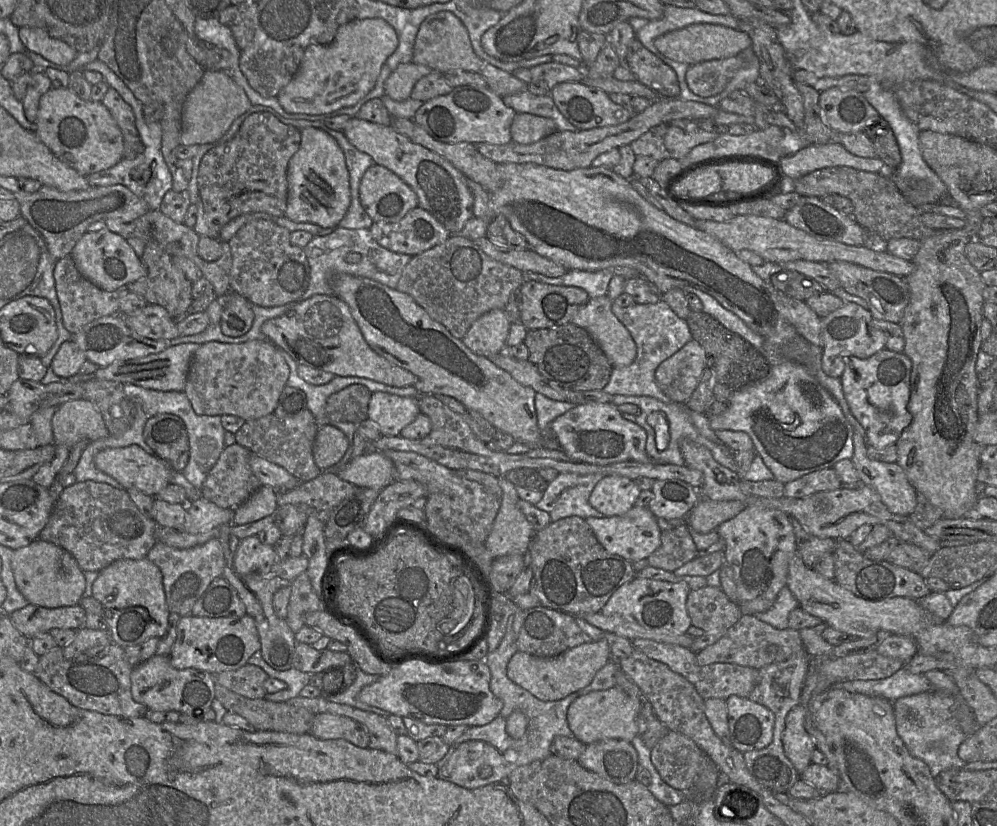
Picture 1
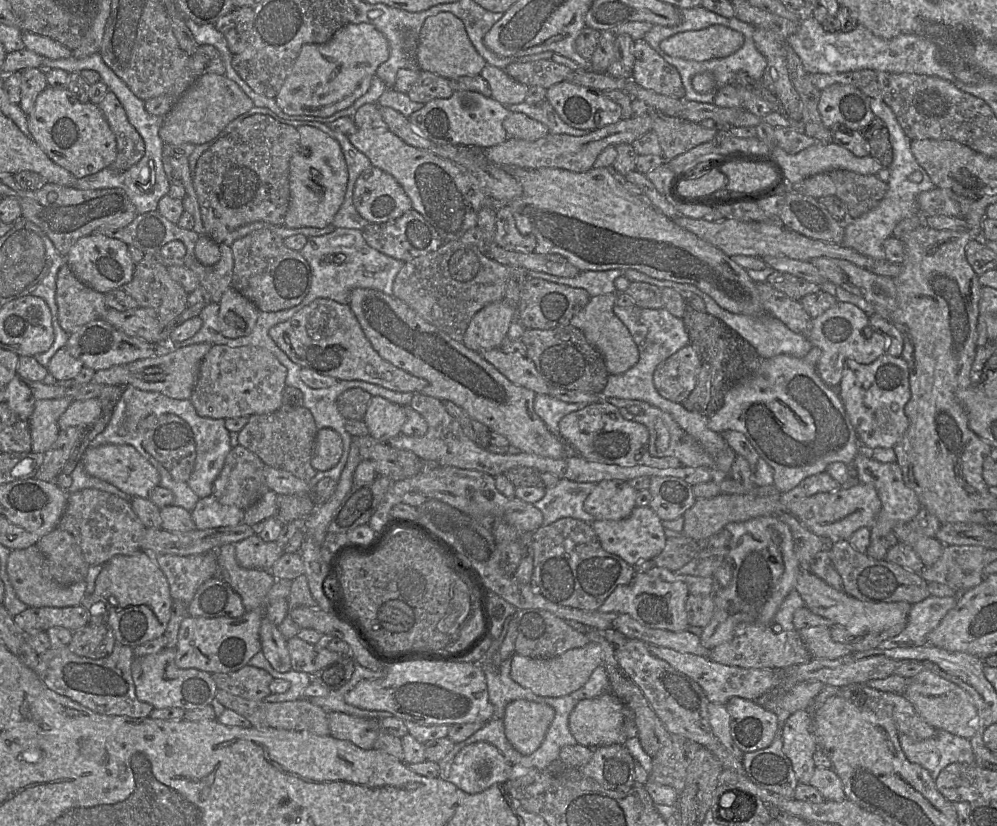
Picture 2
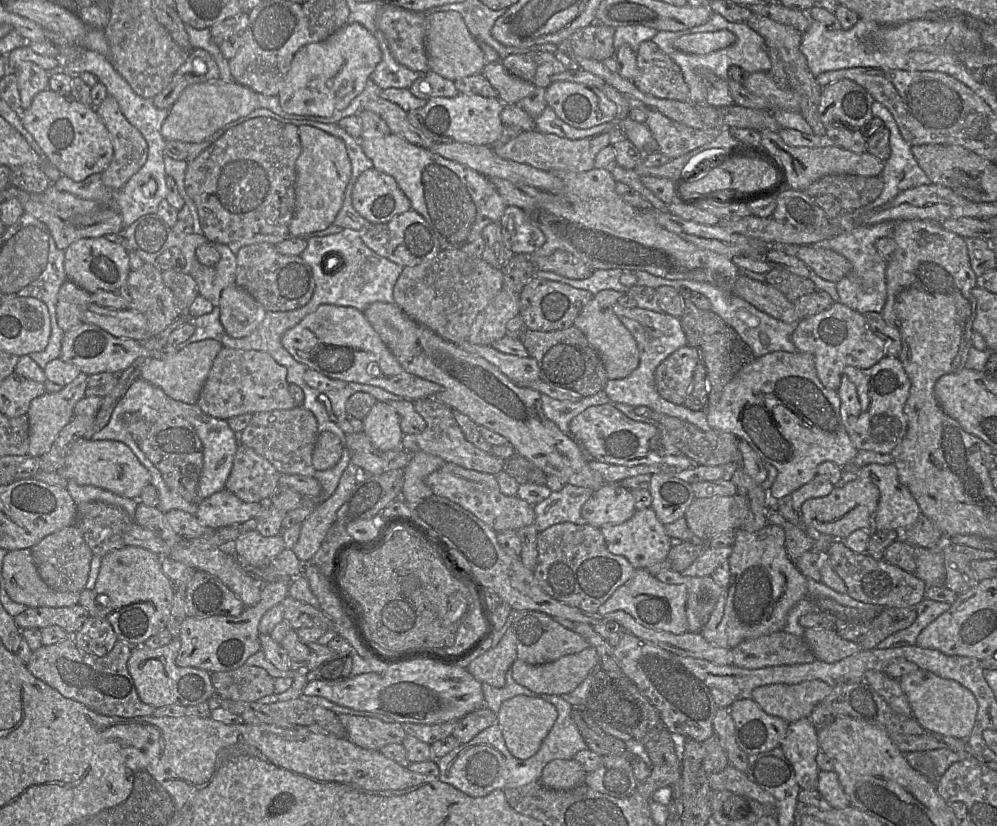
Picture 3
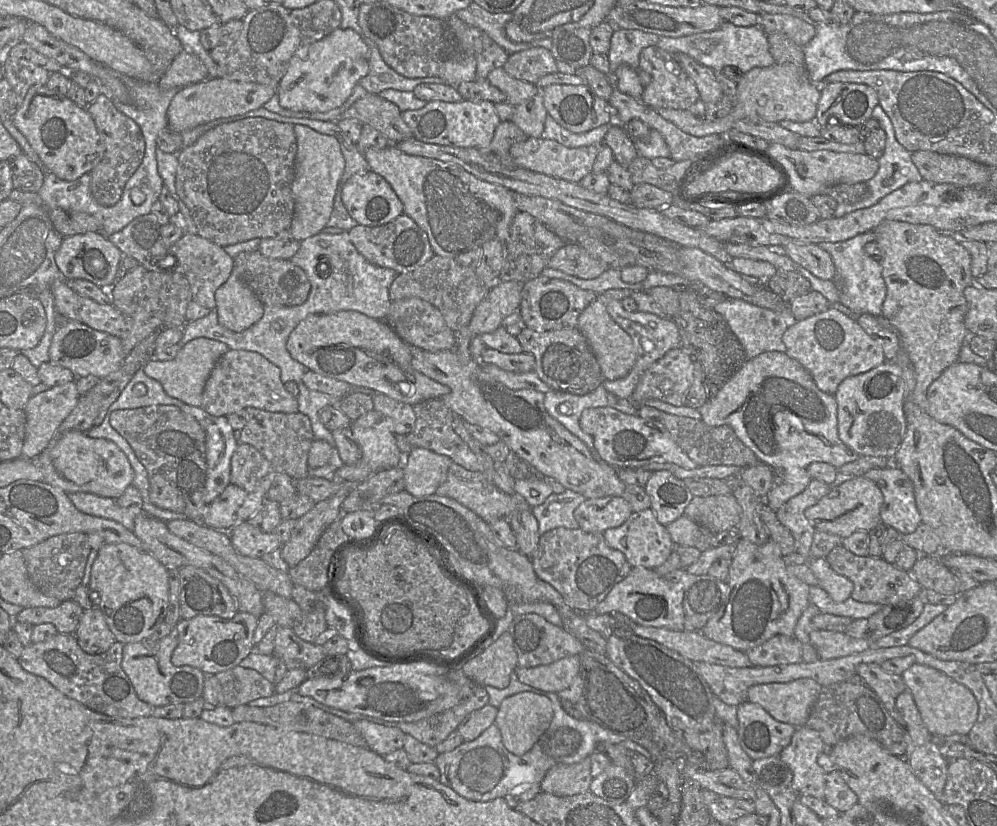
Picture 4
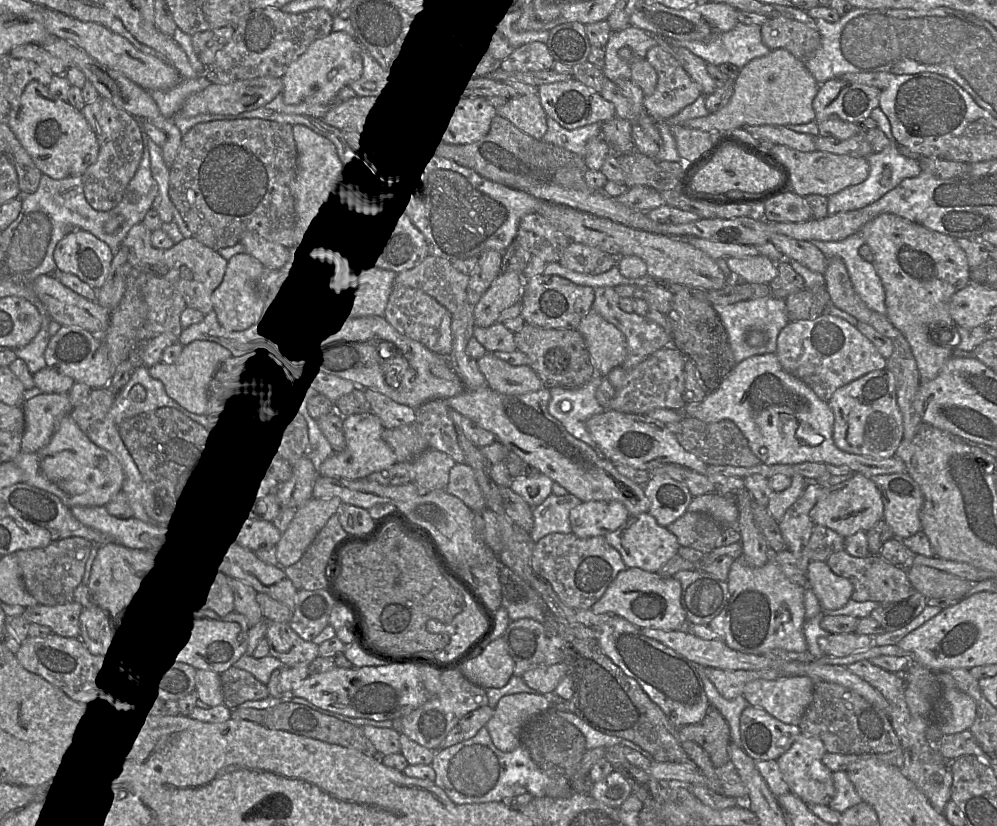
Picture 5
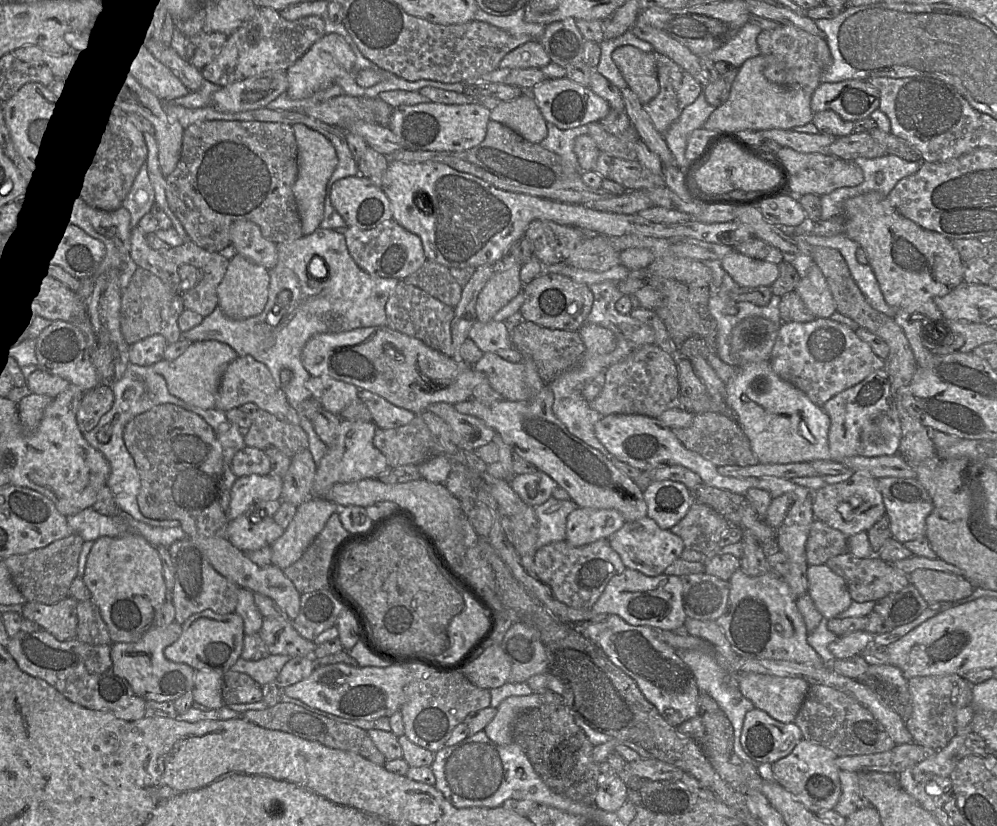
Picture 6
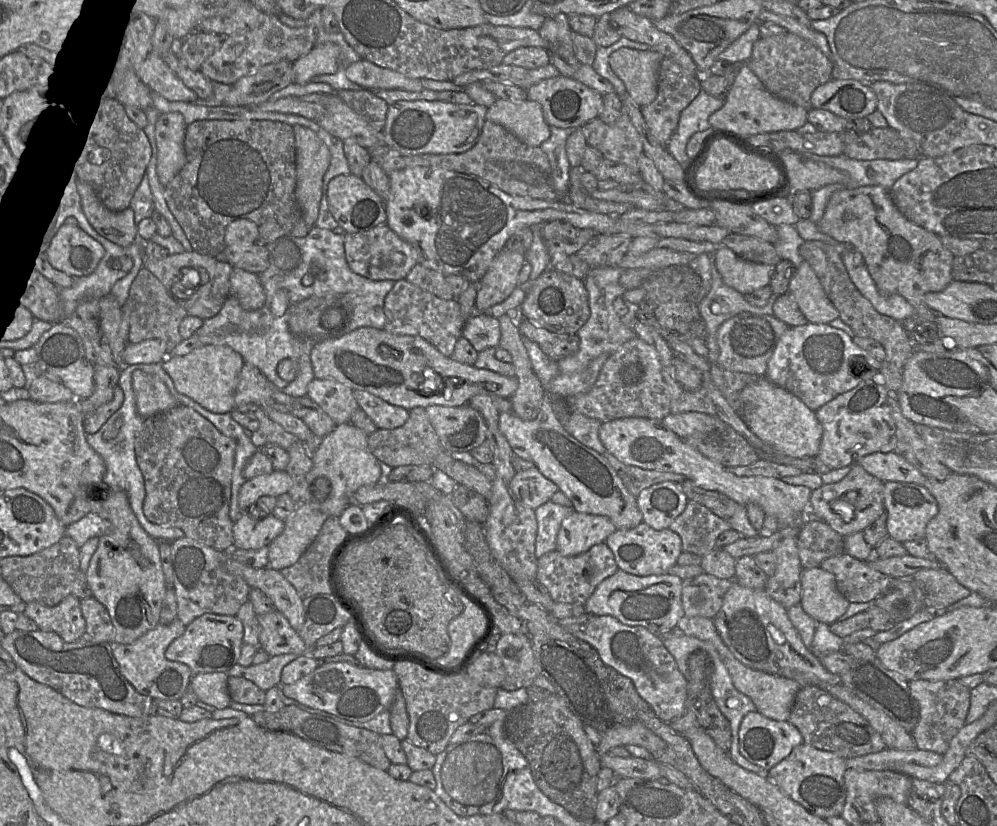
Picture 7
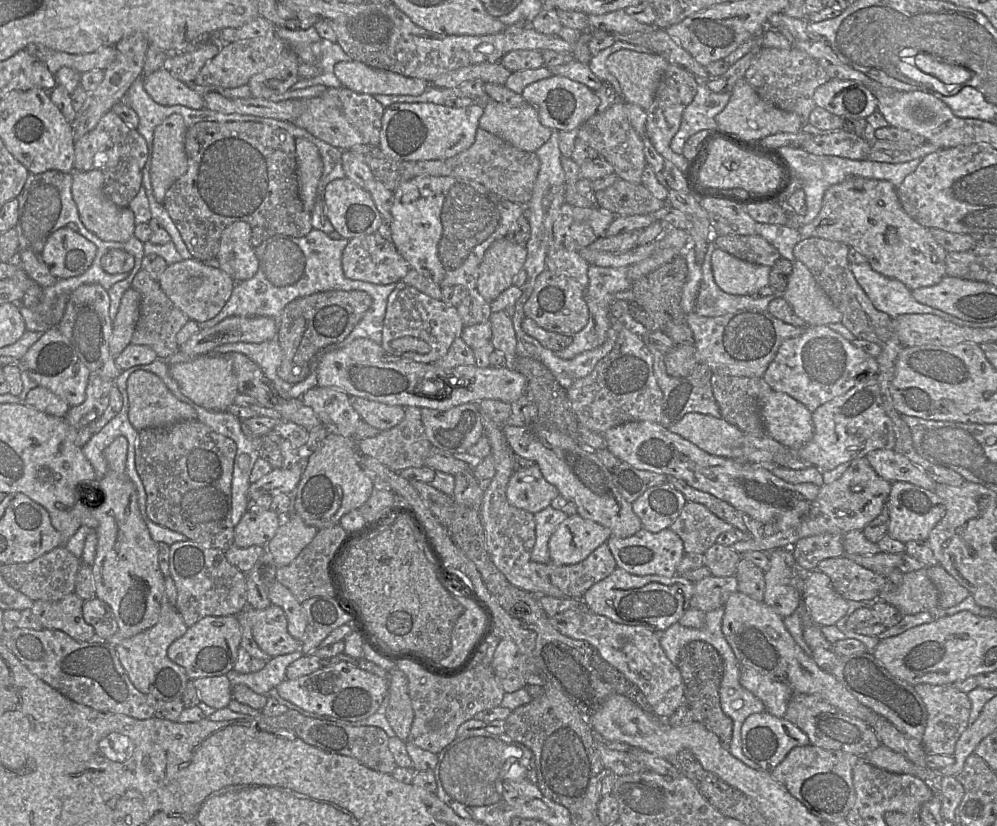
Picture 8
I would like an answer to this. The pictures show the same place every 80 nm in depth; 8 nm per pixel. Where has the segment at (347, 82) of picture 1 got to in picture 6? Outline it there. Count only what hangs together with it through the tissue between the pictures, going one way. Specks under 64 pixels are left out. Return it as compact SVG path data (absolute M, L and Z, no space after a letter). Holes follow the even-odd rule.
M337 33L326 34L286 70L288 80L286 93L292 99L310 97L315 92L329 88L338 77L350 72L355 61L354 52L341 35Z

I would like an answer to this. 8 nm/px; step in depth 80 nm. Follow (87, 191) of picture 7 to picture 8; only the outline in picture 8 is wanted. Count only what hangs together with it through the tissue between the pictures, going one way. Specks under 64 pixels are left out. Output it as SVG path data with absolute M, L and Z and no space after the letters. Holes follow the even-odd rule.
M93 170L87 172L72 171L72 196L84 226L103 241L126 242L134 236L135 217L128 208L120 208L103 193L103 174Z

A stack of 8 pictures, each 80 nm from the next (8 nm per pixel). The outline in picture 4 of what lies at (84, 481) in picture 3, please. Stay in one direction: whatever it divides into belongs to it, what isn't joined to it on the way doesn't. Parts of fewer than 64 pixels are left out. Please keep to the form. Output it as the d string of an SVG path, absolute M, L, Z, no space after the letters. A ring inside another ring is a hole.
M69 431L56 435L50 444L35 458L30 459L40 467L44 482L58 487L66 493L87 492L101 497L118 498L132 485L134 471L125 453L112 441L102 438L91 438L86 433Z

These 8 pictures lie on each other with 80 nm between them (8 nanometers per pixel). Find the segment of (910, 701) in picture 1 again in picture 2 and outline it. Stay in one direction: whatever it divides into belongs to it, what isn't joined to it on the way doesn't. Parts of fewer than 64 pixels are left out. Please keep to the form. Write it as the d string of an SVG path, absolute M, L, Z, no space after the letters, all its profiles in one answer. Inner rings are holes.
M936 730L933 737L920 741L900 733L899 740L907 759L928 770L934 780L950 764L974 764L976 760L981 762L973 752L970 739L945 730Z

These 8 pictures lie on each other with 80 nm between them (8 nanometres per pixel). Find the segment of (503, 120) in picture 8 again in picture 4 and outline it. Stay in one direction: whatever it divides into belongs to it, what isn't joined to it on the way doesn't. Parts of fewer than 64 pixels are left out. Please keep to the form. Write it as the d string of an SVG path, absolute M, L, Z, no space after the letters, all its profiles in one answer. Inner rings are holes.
M542 92L514 107L511 121L528 137L540 138L544 130L548 112L544 106Z

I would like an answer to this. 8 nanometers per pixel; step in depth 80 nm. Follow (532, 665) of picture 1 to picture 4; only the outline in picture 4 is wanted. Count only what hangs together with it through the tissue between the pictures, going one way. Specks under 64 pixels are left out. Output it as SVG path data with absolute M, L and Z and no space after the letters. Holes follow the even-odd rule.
M572 655L549 665L532 668L517 667L515 673L523 684L545 692L558 693L567 689L580 673L580 657Z

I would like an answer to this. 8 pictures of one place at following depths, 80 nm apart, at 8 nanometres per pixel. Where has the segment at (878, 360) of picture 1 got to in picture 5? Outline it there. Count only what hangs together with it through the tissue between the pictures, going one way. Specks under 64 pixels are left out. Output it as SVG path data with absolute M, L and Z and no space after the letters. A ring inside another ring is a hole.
M885 368L869 372L838 388L827 403L834 414L833 440L840 450L875 459L896 456L904 428L891 371Z

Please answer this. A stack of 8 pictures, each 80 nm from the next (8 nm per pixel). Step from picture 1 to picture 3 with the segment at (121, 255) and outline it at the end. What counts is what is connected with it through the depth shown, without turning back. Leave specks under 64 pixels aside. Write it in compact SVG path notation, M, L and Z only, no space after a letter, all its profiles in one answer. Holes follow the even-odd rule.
M106 236L81 238L73 242L64 251L64 255L67 279L91 294L97 290L118 291L131 272L128 252L123 246L109 240Z

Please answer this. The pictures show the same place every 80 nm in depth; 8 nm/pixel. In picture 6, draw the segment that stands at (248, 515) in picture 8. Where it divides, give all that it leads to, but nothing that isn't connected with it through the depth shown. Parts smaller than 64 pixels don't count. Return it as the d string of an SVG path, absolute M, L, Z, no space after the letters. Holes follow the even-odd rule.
M241 515L229 523L227 539L241 551L253 551L271 546L284 531L273 518L253 524L247 515Z

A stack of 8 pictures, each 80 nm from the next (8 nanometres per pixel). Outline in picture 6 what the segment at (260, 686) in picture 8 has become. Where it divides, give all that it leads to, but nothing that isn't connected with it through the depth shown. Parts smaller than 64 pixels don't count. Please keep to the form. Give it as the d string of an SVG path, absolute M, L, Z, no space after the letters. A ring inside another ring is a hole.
M268 655L258 661L244 660L239 657L229 670L245 673L259 685L264 686L277 679L282 667L290 659L291 657L287 655Z

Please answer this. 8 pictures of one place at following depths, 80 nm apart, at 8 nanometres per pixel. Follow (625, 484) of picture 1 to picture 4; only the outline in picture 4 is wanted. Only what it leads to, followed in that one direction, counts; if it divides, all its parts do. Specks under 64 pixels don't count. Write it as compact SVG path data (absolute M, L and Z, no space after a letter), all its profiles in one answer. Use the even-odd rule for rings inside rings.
M607 496L586 499L574 511L579 528L588 533L602 533L621 526L633 513L630 504L622 497Z

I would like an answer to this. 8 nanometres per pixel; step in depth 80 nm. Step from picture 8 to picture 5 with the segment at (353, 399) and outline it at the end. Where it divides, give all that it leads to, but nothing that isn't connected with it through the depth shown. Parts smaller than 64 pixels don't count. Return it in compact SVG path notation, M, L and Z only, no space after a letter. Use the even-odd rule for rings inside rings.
M370 389L364 394L371 406L371 413L377 416L384 429L395 429L415 423L415 409L398 404L385 395Z

